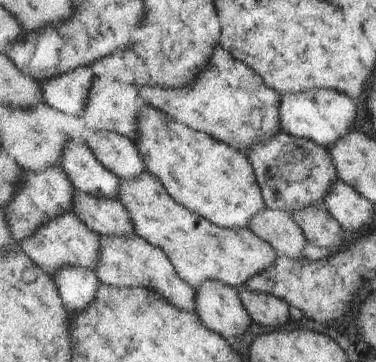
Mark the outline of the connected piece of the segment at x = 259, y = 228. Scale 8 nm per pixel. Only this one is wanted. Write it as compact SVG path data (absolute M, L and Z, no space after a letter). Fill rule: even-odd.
M267 206L250 221L250 230L273 245L278 254L301 260L306 236L291 213Z

